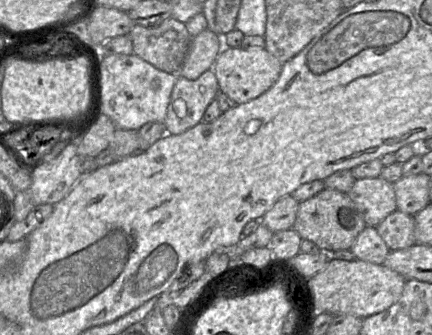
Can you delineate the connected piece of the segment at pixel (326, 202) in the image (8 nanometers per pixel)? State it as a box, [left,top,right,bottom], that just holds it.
[293,188,367,249]

